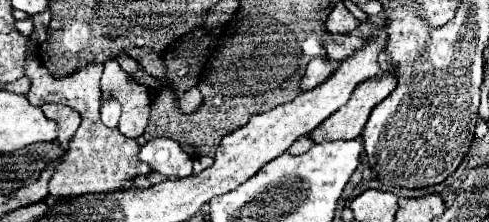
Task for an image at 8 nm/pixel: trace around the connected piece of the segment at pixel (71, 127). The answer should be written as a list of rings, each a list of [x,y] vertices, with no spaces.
[[[48,103],[48,105],[42,107],[42,111],[48,119],[54,119],[58,123],[58,127],[60,127],[58,141],[60,141],[62,149],[66,151],[68,149],[68,139],[76,133],[76,129],[80,125],[80,113],[66,107],[66,105],[60,105],[60,103],[56,103],[56,105]]]

